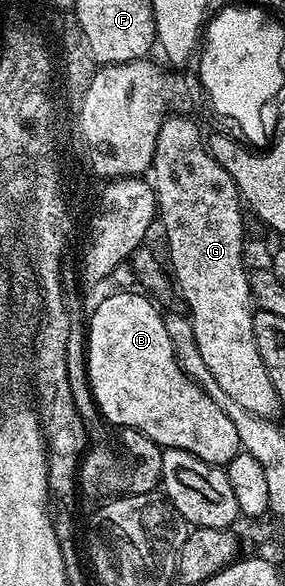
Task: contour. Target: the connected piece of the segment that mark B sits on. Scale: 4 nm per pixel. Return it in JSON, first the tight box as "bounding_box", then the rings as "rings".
{"bounding_box":[86,289,240,468],"rings":[[[133,289],[111,293],[91,312],[90,318],[88,314],[86,332],[86,375],[90,377],[90,387],[103,419],[117,428],[138,430],[157,446],[192,452],[192,456],[208,464],[225,468],[240,452],[236,424],[232,424],[220,404],[216,404],[216,400],[212,400],[212,396],[208,396],[201,385],[180,368],[163,311],[158,311],[146,299],[149,297],[145,293]]]}

